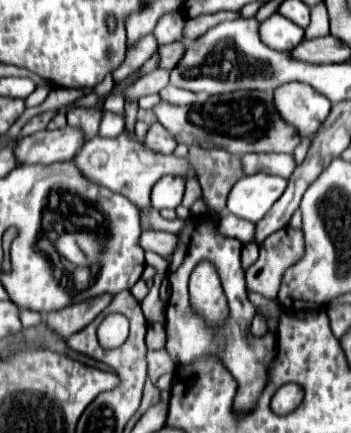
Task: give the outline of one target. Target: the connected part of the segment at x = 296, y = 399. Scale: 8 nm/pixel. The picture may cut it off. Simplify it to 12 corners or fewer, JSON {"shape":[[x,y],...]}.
{"shape":[[288,383],[276,391],[271,409],[286,415],[302,403],[302,387]]}

